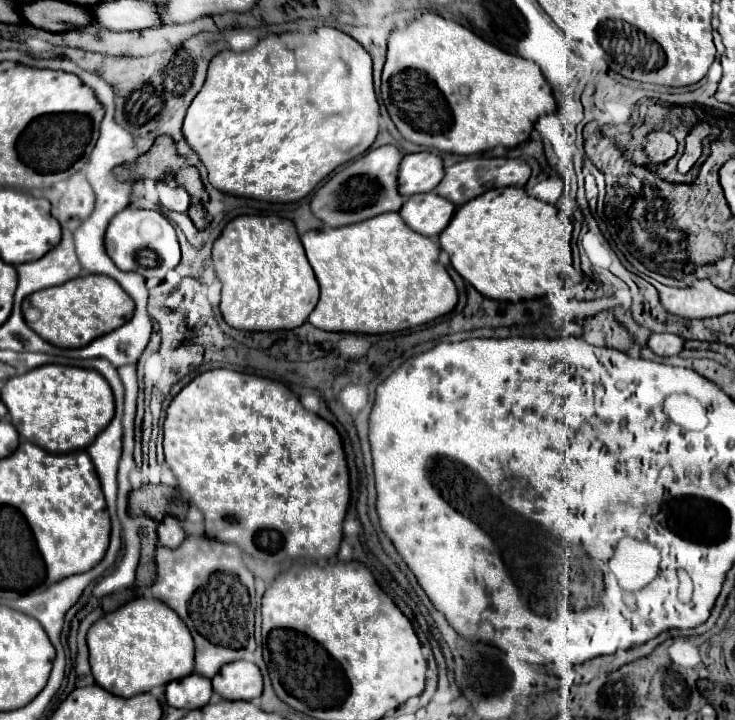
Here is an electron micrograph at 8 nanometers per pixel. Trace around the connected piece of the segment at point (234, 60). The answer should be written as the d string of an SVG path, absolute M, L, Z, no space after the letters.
M324 26L312 34L266 36L248 52L216 54L202 90L186 112L182 134L200 156L216 190L268 202L294 202L312 192L334 168L364 154L378 134L378 120L370 54L348 34Z

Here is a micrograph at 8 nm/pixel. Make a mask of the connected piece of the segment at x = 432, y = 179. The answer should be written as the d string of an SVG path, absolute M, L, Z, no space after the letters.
M416 152L406 154L400 162L398 174L398 192L402 196L412 196L420 192L434 190L444 176L444 166L440 156L434 152Z

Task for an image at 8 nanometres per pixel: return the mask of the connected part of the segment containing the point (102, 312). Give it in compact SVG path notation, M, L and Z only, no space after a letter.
M88 274L30 294L24 316L28 326L46 342L58 348L82 348L128 322L132 314L134 302L116 280L102 274Z

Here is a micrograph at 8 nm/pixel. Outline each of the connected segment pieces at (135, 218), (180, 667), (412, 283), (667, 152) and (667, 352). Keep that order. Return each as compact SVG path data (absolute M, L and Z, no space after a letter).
M126 208L116 214L106 230L104 238L106 254L122 272L138 272L144 278L164 278L168 270L180 264L180 244L174 226L158 210L134 210Z
M136 598L118 610L102 616L92 624L87 633L87 646L90 648L90 666L96 678L96 684L108 690L110 694L130 698L142 692L150 692L154 686L166 686L176 678L184 678L194 672L195 647L190 631L174 610L168 610L162 602L154 598Z
M398 212L352 226L310 230L302 244L320 282L320 300L308 322L320 330L384 334L416 328L452 312L458 302L456 286L438 260L440 248L406 226Z
M650 132L644 144L644 152L654 164L670 160L676 154L676 138L668 132Z
M652 334L648 346L658 356L676 356L684 348L684 338L676 334Z

